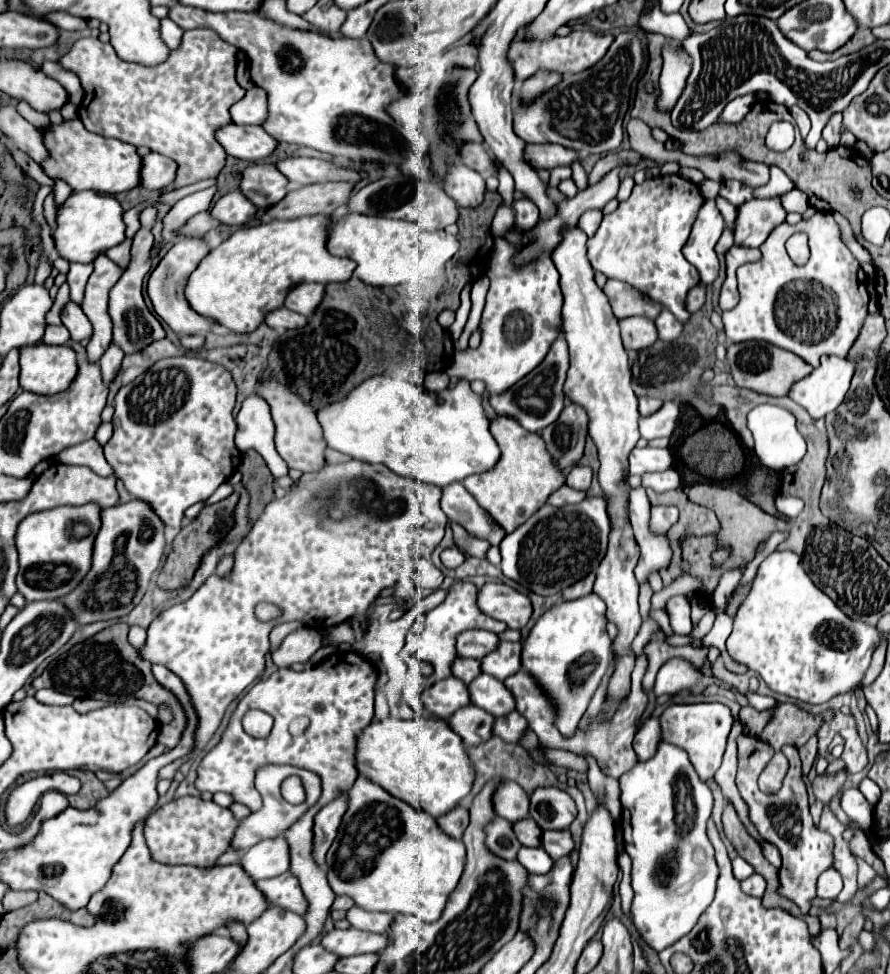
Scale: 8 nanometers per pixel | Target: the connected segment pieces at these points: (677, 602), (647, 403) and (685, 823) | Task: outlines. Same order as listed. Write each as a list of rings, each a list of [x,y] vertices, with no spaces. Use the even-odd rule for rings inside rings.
[[[686,596],[670,598],[670,624],[676,634],[686,634],[686,626],[690,620],[690,602]]]
[[[640,396],[638,402],[640,402],[640,414],[642,414],[642,416],[646,416],[646,414],[650,414],[650,412],[656,412],[658,406],[662,406],[662,400],[658,400],[658,398],[648,398],[648,396]]]
[[[660,742],[656,754],[646,760],[638,762],[632,770],[622,774],[620,778],[620,802],[622,802],[622,826],[626,828],[624,836],[624,850],[632,858],[632,922],[644,942],[654,948],[656,952],[672,946],[676,940],[686,936],[698,922],[700,914],[710,906],[716,890],[718,866],[714,858],[714,848],[706,836],[706,822],[712,812],[712,792],[702,782],[690,764],[686,752],[674,744]],[[682,776],[682,804],[676,804],[676,790],[674,784]]]

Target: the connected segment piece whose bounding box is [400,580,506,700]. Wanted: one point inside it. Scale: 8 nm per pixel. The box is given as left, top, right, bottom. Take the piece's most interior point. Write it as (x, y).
(431, 639)

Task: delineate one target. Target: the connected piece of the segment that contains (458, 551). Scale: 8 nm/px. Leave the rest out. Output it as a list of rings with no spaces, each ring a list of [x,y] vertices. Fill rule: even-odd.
[[[454,544],[452,548],[446,548],[446,550],[440,554],[440,560],[442,560],[442,564],[444,564],[446,568],[458,568],[458,566],[466,560],[466,552],[464,552],[458,544]]]

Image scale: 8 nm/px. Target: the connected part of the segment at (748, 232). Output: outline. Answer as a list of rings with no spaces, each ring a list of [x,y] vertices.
[[[778,198],[748,200],[736,206],[736,244],[758,248],[766,242],[774,226],[782,224],[787,213]]]

